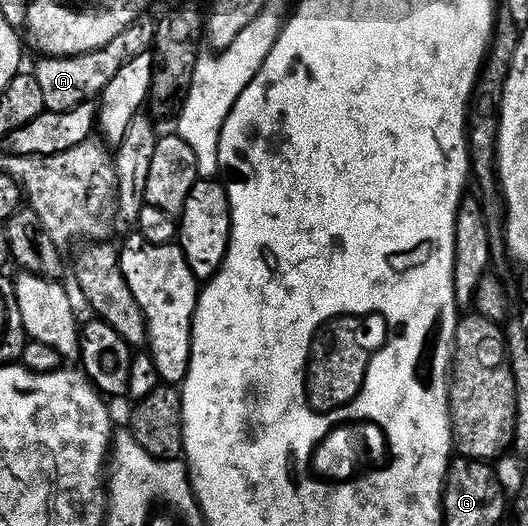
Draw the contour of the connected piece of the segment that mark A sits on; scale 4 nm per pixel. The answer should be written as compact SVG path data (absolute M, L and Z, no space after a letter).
M139 19L126 26L120 35L116 35L104 47L94 49L90 53L80 55L42 55L39 61L32 66L36 83L40 83L40 95L44 99L44 110L55 113L68 111L80 103L97 98L102 88L120 71L122 64L132 55L149 50L154 39L155 22Z

